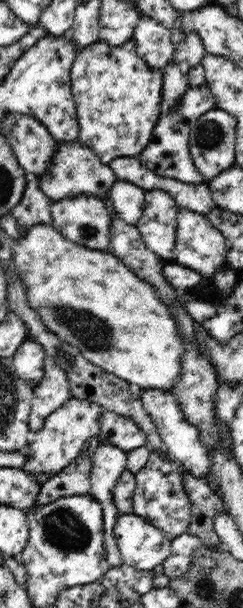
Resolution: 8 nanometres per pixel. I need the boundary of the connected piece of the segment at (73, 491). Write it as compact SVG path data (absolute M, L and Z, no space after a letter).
M98 435L88 438L84 447L79 451L80 456L76 457L58 475L54 475L50 481L41 485L33 508L48 505L48 503L58 501L62 497L89 494L91 489L90 475L93 467L92 457L100 442L102 440Z

